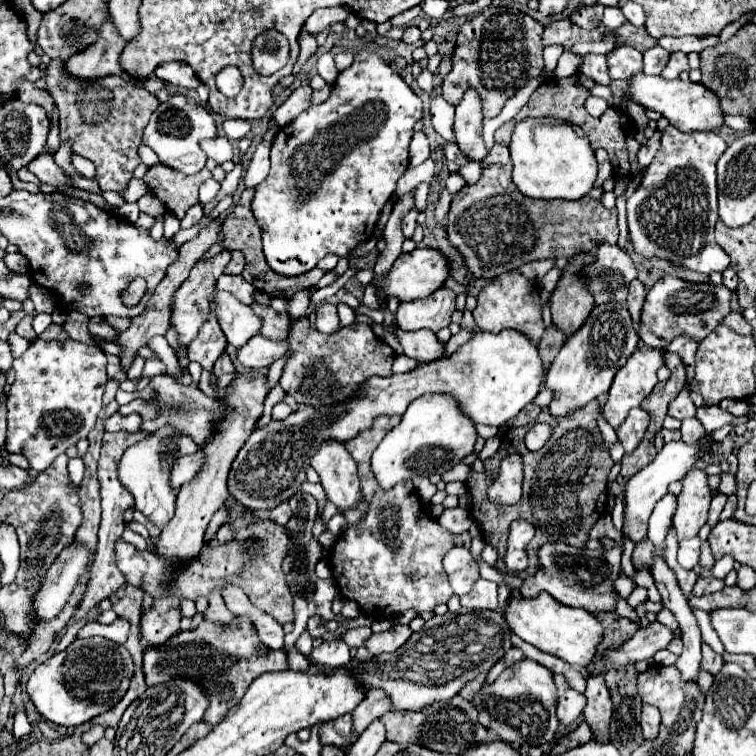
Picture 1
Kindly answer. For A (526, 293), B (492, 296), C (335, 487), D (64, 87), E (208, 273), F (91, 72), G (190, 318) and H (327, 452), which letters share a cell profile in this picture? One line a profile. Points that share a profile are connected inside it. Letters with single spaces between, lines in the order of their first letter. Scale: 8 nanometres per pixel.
A B
C H
D
E G
F

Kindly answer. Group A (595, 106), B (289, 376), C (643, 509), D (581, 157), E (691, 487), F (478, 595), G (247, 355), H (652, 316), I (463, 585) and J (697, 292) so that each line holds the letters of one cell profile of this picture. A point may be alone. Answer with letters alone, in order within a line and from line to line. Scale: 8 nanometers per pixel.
A
B
C
D
E
F
G
H J
I

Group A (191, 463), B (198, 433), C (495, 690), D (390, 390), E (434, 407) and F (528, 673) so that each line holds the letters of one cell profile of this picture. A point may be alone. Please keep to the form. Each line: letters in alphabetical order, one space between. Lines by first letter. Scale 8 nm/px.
A
B
C F
D
E

